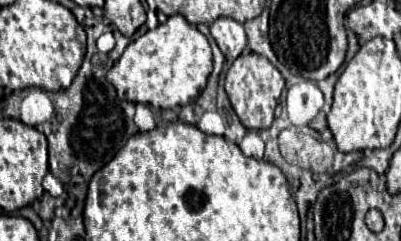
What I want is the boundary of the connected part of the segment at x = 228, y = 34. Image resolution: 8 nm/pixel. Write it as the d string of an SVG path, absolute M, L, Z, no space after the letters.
M218 18L210 24L210 34L214 36L216 44L220 46L222 54L228 62L234 62L242 50L246 48L246 34L244 26L232 18Z

